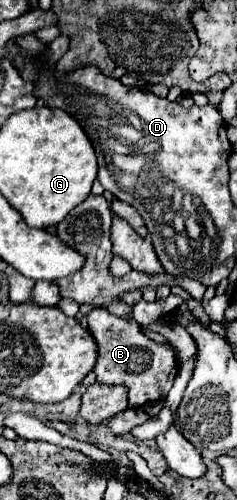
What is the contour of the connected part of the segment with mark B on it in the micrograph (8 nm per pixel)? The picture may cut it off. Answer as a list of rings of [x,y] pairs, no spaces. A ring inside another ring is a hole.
[[[93,309],[87,315],[87,327],[99,345],[99,359],[95,365],[99,383],[125,385],[129,389],[131,407],[143,407],[145,403],[167,399],[167,393],[179,371],[179,363],[167,345],[147,339],[137,323],[127,323],[103,309]]]

